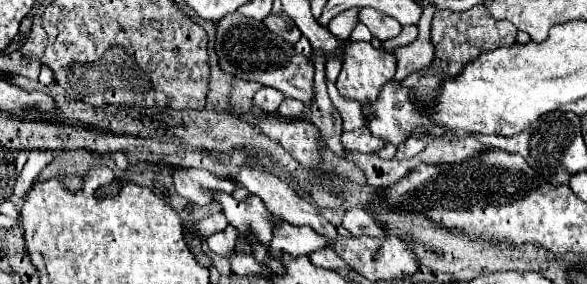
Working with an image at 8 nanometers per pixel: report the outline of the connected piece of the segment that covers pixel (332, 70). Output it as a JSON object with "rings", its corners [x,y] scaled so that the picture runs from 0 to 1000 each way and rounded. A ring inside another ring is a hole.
{"rings":[[[574,194],[560,201],[560,208],[557,208],[554,243],[557,243],[557,278],[571,292],[571,285],[574,285],[574,271],[578,271],[578,250],[581,250],[581,201],[574,201]]]}

